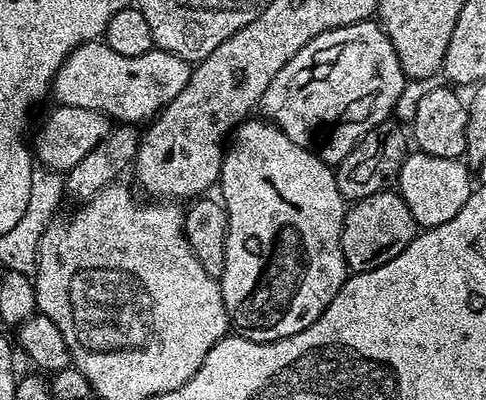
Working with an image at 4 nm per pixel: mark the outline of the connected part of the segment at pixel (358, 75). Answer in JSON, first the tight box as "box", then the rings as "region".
{"box":[263,20,406,164],"region":[[[373,20],[356,22],[331,32],[323,32],[323,36],[315,36],[311,44],[299,48],[299,52],[295,52],[295,56],[291,56],[291,60],[279,68],[263,99],[264,117],[300,146],[309,146],[313,134],[321,130],[321,159],[336,164],[349,155],[351,148],[355,148],[355,144],[368,130],[380,122],[390,121],[406,81],[399,56],[380,25]]]}

